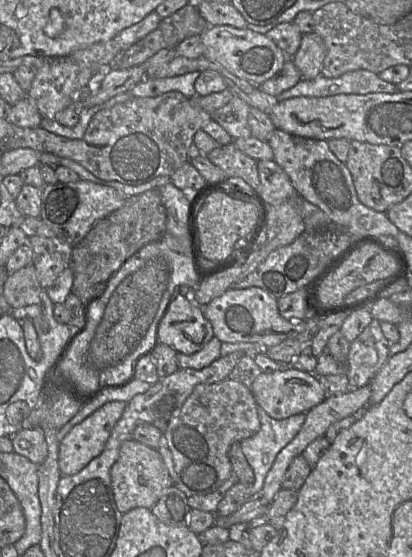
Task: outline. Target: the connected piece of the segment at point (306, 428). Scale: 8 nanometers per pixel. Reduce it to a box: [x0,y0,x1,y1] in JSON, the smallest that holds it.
[256,385,370,505]

